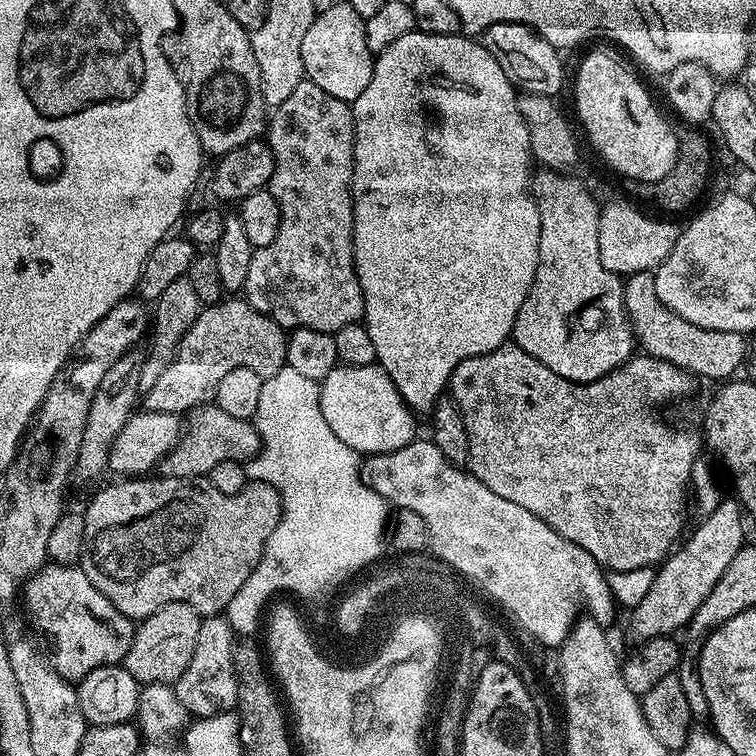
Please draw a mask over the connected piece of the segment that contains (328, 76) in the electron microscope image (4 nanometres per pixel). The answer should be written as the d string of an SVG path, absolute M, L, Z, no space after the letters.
M346 2L332 4L329 8L321 7L317 11L310 30L306 30L306 38L302 38L305 77L339 100L356 100L358 94L370 86L374 54L370 46L366 46L364 22L354 11L354 6Z

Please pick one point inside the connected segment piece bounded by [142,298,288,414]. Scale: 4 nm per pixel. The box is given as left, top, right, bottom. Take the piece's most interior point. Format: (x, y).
(229, 334)

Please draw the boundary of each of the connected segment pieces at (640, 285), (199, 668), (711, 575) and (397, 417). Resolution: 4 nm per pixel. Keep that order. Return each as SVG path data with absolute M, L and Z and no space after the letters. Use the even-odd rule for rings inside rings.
M633 272L624 280L624 309L632 327L635 343L640 344L645 353L662 362L670 362L682 370L692 373L693 377L705 376L708 380L727 381L741 371L746 358L745 337L739 332L706 330L686 322L674 310L666 307L656 293L656 278L652 272Z
M227 615L205 616L198 626L198 642L194 646L194 658L190 658L190 666L175 682L178 699L186 706L189 717L217 716L236 708L238 686L236 667L234 666L234 650L238 637L232 631L232 624Z
M732 498L721 499L717 508L711 509L708 516L688 536L684 545L668 553L655 569L650 588L645 596L635 601L632 612L632 632L637 641L653 640L655 636L671 637L680 627L687 625L692 616L702 606L706 594L714 590L714 582L722 578L726 566L730 566L734 554L746 543L744 520L746 513Z
M338 364L321 381L319 406L323 418L338 440L345 442L360 456L393 452L412 443L417 435L415 413L398 394L397 387L384 368L378 364L370 367Z

